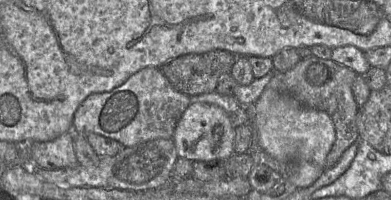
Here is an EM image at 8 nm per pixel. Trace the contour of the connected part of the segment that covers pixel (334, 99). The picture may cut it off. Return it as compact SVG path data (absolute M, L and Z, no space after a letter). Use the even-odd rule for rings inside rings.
M311 55L309 58L301 59L288 71L275 73L268 83L268 87L289 94L303 106L326 112L333 120L336 138L327 155L325 169L332 168L343 153L359 140L356 124L359 107L352 91L357 75L352 69L332 59L321 59Z

